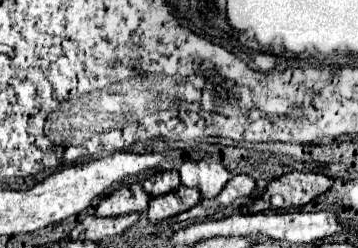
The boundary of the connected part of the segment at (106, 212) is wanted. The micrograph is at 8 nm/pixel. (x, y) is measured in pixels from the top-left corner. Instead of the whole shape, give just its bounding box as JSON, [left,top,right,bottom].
[95,186,149,218]

